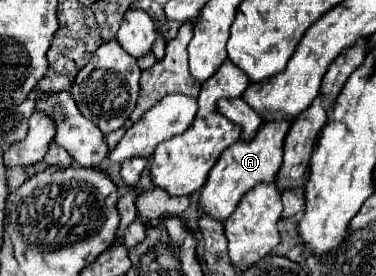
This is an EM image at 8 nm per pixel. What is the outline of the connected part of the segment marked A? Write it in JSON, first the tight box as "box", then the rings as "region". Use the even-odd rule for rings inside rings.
{"box":[200,121,290,221],"region":[[[274,121],[264,123],[254,139],[250,141],[236,141],[230,149],[224,149],[216,165],[212,167],[208,181],[202,189],[200,195],[200,209],[212,215],[214,219],[218,217],[220,221],[228,219],[232,211],[236,209],[238,201],[246,191],[250,191],[258,183],[272,183],[276,179],[276,173],[282,165],[282,147],[284,147],[284,137],[288,133],[290,125],[274,125]]]}

